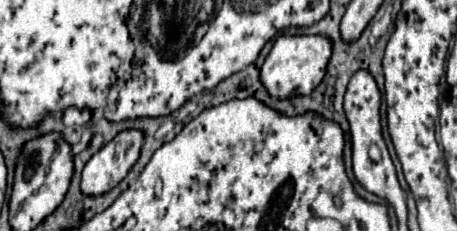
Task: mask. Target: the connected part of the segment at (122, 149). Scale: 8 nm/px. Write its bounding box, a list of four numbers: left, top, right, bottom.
[82,130,144,194]

